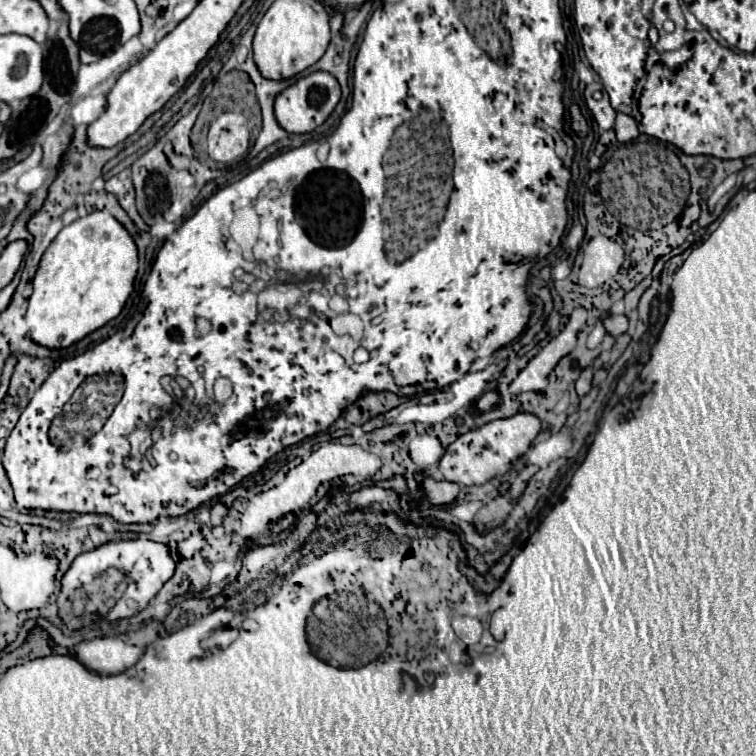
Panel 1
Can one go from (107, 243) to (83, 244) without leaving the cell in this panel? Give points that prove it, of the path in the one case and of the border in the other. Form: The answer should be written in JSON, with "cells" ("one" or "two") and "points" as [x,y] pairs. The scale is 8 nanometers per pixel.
{"cells":"one","points":[[96,244]]}

